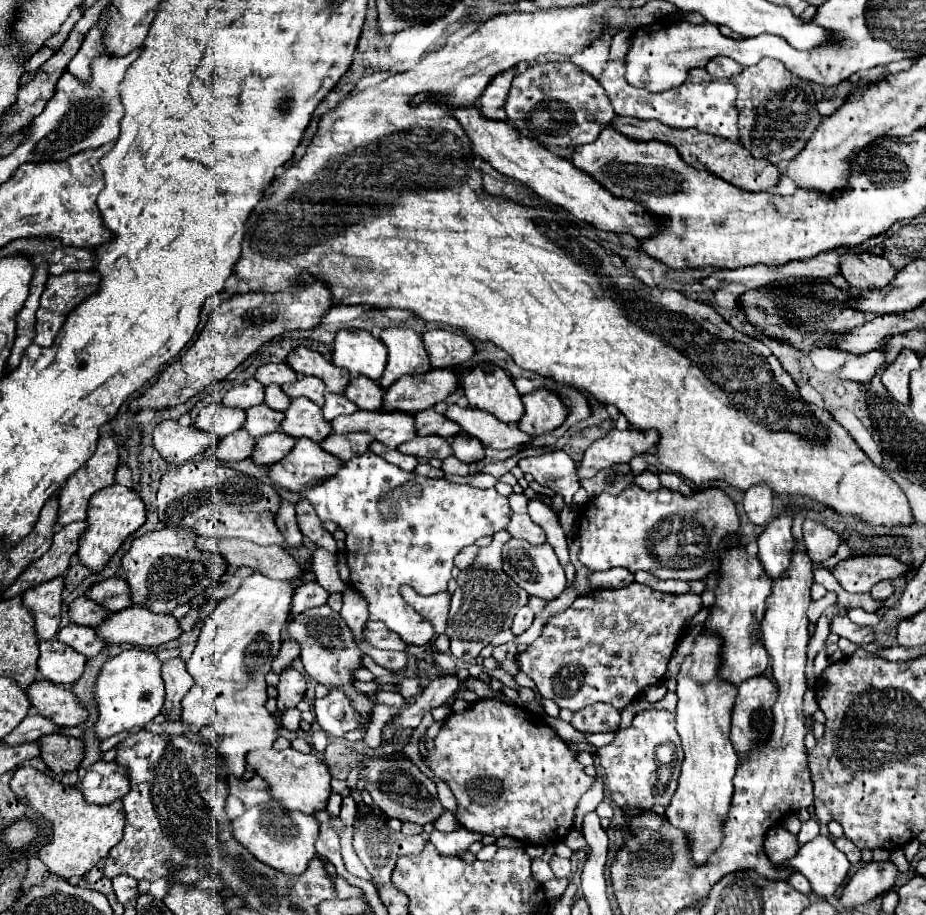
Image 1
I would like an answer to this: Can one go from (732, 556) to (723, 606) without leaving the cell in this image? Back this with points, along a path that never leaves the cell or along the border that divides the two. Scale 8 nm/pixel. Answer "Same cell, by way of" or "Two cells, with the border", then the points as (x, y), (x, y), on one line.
Same cell, by way of (732, 606)

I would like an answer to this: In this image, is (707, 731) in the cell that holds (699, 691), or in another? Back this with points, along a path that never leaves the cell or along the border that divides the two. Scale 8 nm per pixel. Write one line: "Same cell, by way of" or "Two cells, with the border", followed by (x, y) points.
Same cell, by way of (697, 720)

